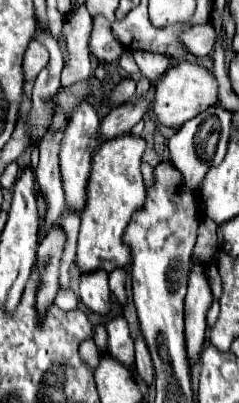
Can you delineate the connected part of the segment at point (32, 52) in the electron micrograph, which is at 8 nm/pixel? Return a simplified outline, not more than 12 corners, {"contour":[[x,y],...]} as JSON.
{"contour":[[32,39],[24,55],[26,81],[48,63],[46,47]]}

